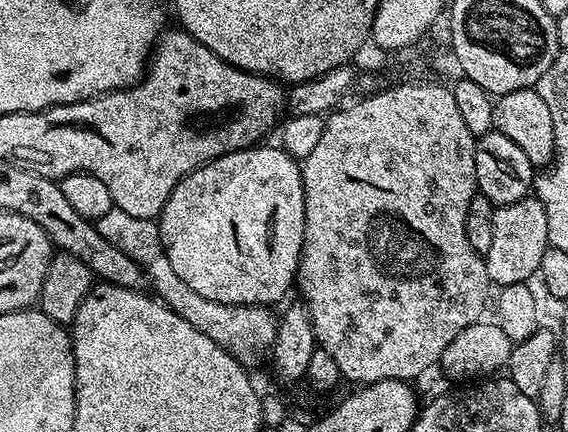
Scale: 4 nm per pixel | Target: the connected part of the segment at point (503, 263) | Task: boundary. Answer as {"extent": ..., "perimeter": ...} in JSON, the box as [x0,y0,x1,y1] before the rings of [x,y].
{"extent":[483,195,549,287],"perimeter":[[[530,195],[510,205],[496,206],[493,222],[491,251],[483,254],[490,282],[497,287],[528,282],[529,276],[540,270],[543,255],[549,248],[547,211],[543,211],[543,203],[536,195]]]}

